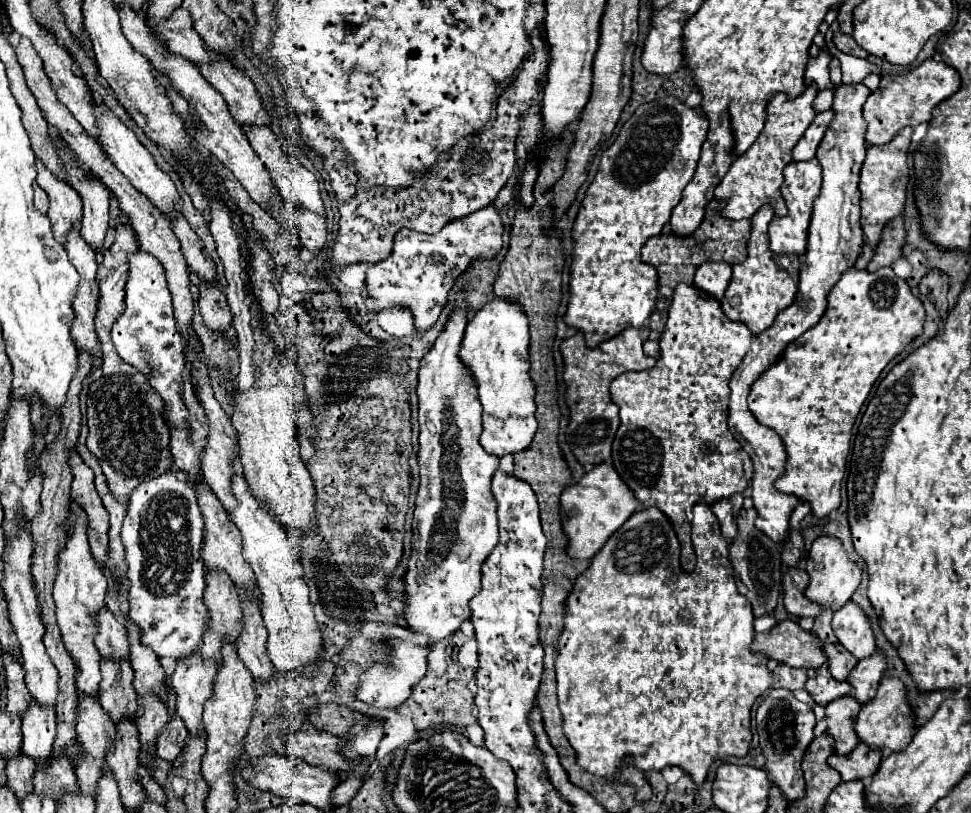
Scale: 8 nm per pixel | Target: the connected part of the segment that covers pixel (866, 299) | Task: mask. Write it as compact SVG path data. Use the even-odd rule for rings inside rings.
M848 268L828 294L828 308L822 320L802 334L794 346L788 344L784 354L770 364L752 384L748 406L764 426L776 430L788 450L786 474L776 482L776 488L794 494L812 504L812 514L822 518L840 506L840 484L846 470L852 428L874 382L886 364L898 356L920 332L924 324L922 300L912 292L908 282L894 274L892 268L876 272Z

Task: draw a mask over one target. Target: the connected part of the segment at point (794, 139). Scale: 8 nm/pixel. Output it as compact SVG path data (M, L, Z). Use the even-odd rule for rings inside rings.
M816 82L808 84L806 90L798 98L774 98L768 102L766 108L766 126L760 132L758 140L732 162L730 170L726 172L724 180L720 186L716 186L716 200L728 200L726 208L722 210L722 216L730 220L742 220L742 218L752 218L760 206L770 204L776 212L776 216L786 214L786 202L780 194L780 186L784 182L784 166L792 162L792 150L806 132L806 128L814 122L816 110L814 110L814 100L818 96L818 86Z

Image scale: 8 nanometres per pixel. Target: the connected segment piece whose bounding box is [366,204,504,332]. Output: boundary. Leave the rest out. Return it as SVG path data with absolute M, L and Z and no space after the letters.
M494 204L448 222L438 234L422 234L402 228L394 238L392 254L372 264L366 272L366 288L378 302L376 310L406 306L414 314L416 330L424 332L438 320L440 310L448 300L448 292L460 272L464 272L474 258L492 258L500 252L502 232L504 226Z

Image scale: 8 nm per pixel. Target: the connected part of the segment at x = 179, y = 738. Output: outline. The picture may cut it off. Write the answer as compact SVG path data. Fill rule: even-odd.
M174 716L158 738L156 756L162 758L162 760L168 760L168 762L176 760L178 754L182 752L184 744L186 744L186 736L188 736L188 730L186 730L182 718Z

